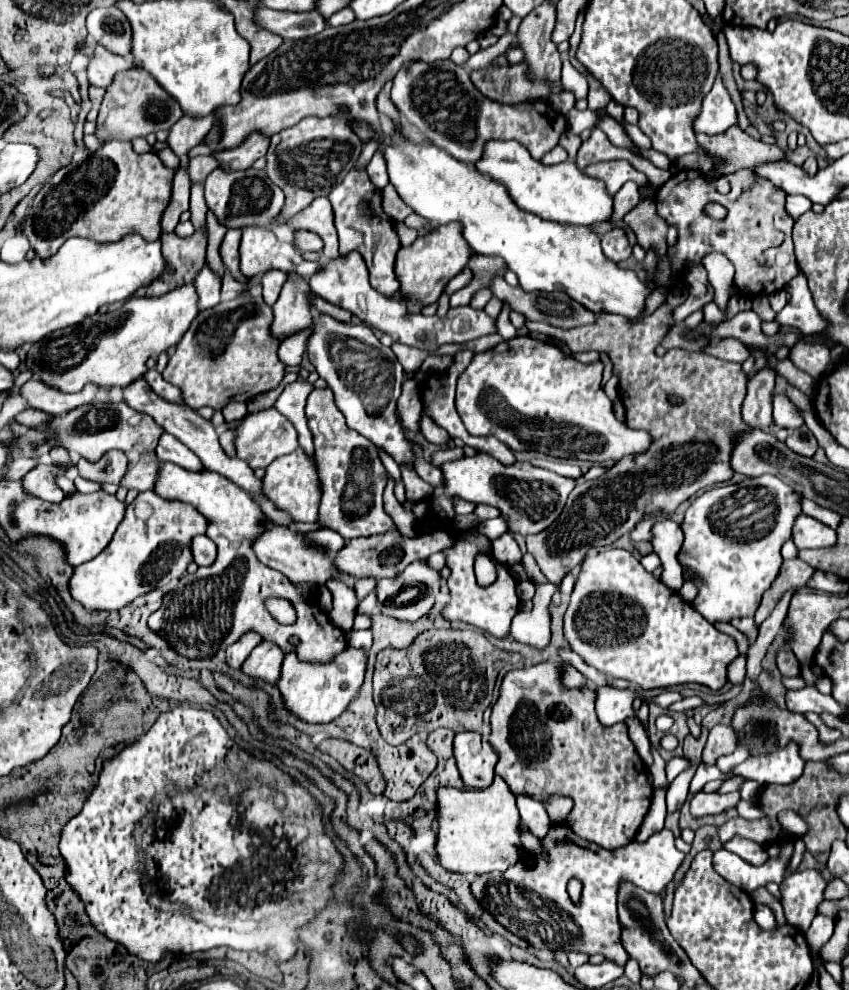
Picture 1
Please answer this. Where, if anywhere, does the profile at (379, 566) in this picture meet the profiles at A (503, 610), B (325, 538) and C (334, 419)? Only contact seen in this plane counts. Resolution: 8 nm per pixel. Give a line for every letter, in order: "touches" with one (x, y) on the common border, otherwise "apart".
A: touches (452, 543)
B: touches (340, 549)
C: touches (370, 535)

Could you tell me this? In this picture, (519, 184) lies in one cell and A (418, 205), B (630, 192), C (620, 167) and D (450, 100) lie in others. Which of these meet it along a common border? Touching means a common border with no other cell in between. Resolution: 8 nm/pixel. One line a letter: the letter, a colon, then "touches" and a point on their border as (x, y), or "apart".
A: touches (526, 209)
B: touches (613, 208)
C: touches (599, 179)
D: touches (507, 140)

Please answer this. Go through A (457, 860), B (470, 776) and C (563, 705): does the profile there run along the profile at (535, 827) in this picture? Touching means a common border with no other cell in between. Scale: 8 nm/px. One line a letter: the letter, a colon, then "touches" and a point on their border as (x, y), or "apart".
A: touches (518, 810)
B: apart
C: touches (530, 796)

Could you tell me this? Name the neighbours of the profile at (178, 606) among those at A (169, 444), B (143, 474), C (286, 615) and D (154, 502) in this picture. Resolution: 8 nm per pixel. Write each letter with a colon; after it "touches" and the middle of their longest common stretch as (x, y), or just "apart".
A: touches (183, 467)
B: touches (158, 477)
C: touches (274, 617)
D: touches (187, 503)

